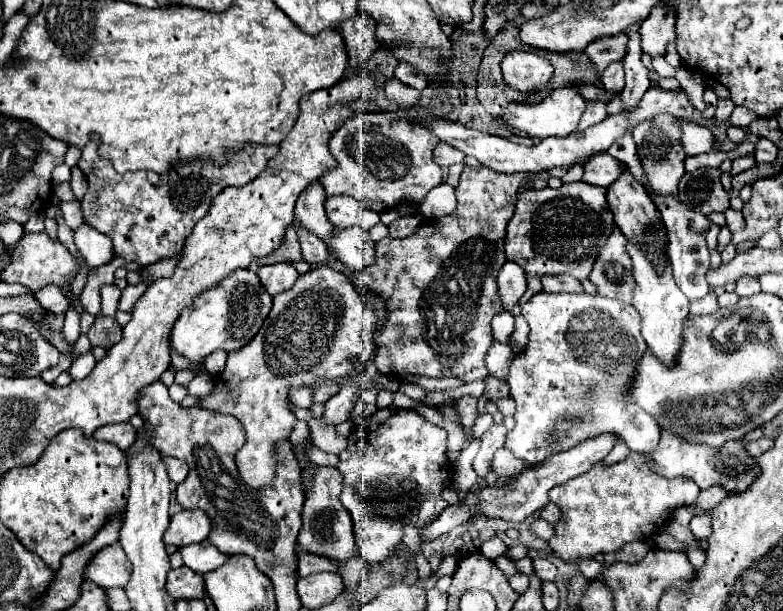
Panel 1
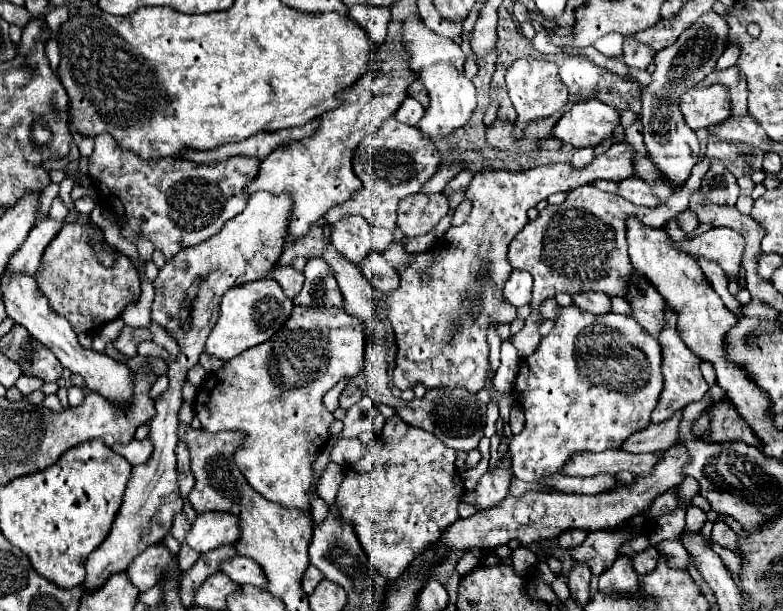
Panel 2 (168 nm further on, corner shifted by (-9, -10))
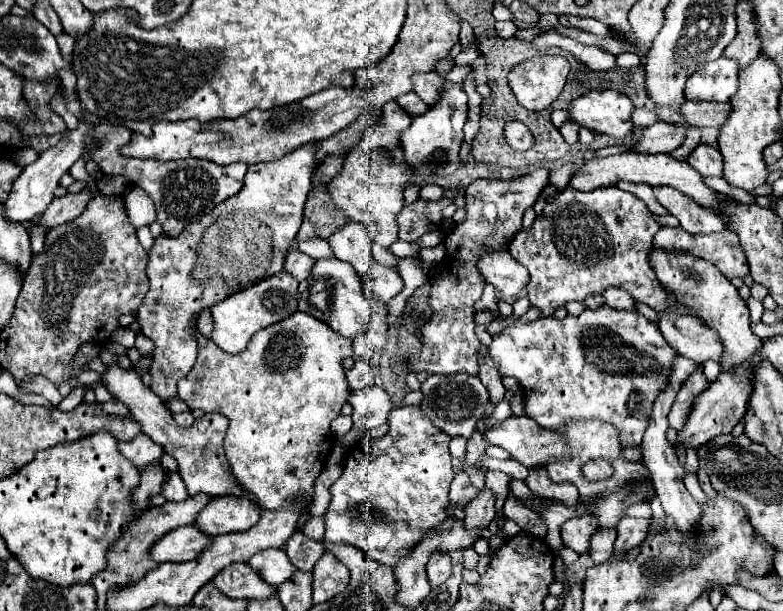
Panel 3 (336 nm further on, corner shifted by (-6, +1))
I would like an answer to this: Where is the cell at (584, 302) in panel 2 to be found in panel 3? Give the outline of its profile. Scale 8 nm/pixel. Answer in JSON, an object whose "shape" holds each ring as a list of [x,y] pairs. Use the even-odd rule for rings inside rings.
{"shape":[[[609,287],[601,293],[603,297],[603,303],[607,307],[613,307],[613,309],[627,309],[627,311],[633,311],[633,303],[635,299],[631,295],[627,295],[623,289],[617,289],[617,287]]]}

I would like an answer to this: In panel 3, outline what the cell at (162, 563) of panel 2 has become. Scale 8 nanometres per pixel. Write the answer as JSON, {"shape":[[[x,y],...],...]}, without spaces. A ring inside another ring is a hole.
{"shape":[[[185,525],[169,531],[159,541],[155,541],[155,545],[149,549],[149,557],[155,563],[189,561],[203,547],[207,547],[207,543],[209,543],[209,537],[203,535],[195,525]]]}

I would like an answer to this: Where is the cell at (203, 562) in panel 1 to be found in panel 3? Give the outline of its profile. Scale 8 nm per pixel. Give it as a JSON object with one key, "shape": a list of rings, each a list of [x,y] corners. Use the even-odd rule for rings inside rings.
{"shape":[[[263,549],[251,559],[245,561],[249,567],[255,569],[255,573],[261,575],[263,581],[269,585],[279,585],[285,579],[289,579],[297,567],[291,565],[287,553],[283,549]]]}

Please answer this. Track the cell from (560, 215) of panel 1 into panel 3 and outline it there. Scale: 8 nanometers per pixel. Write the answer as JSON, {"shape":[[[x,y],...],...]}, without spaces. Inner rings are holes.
{"shape":[[[567,185],[563,193],[545,205],[529,229],[515,235],[509,253],[529,269],[531,281],[527,285],[527,297],[531,307],[541,311],[541,317],[553,315],[553,311],[567,301],[583,301],[587,295],[603,293],[607,287],[625,289],[655,311],[659,311],[659,307],[683,311],[683,307],[663,295],[663,287],[659,287],[647,263],[647,251],[657,231],[657,219],[639,197],[613,185],[593,191],[579,191]]]}

